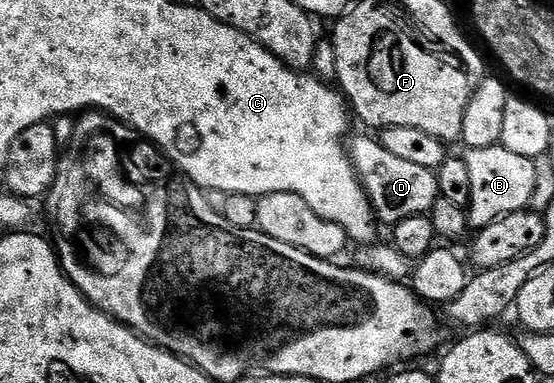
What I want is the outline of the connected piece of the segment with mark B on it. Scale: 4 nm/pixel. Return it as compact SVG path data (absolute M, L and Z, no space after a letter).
M502 145L472 147L465 158L469 165L469 186L473 188L471 206L467 208L467 222L472 228L487 227L501 217L530 208L533 191L537 189L533 159L521 157L521 153L509 153Z

